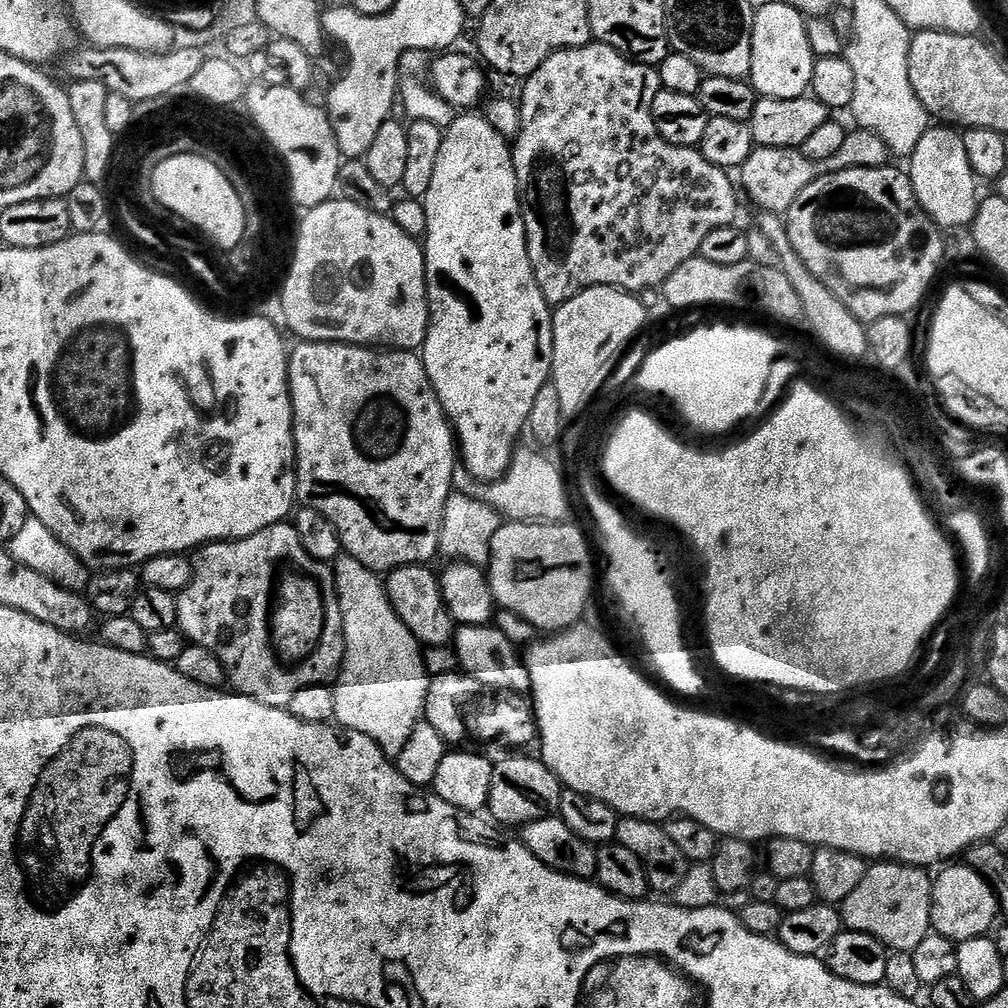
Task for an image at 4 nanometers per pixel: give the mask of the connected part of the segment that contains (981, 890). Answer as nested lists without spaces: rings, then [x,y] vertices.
[[[963,862],[953,863],[945,868],[948,869],[940,877],[937,875],[932,885],[934,931],[957,942],[985,935],[998,920],[996,892],[988,885],[988,881],[983,880],[977,872]]]

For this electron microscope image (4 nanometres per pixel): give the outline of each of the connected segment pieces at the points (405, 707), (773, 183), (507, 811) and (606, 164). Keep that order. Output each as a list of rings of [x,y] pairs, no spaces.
[[[344,554],[341,555],[340,561],[335,561],[336,569],[336,589],[338,590],[338,602],[342,606],[342,626],[346,634],[346,654],[344,655],[344,668],[340,671],[338,679],[334,684],[334,714],[336,715],[335,723],[342,728],[350,730],[358,730],[358,734],[366,734],[366,738],[374,738],[374,742],[378,742],[378,746],[390,758],[394,758],[402,750],[402,746],[406,746],[406,742],[410,742],[410,734],[414,734],[416,725],[421,723],[422,717],[425,715],[428,707],[428,686],[430,677],[428,671],[424,669],[424,653],[422,645],[416,636],[402,622],[402,618],[398,618],[398,614],[394,610],[394,606],[388,597],[388,589],[385,581],[381,579],[375,572],[371,572],[366,566],[362,566],[362,562],[358,562],[358,558]]]
[[[861,128],[849,131],[841,149],[831,158],[811,160],[799,148],[757,148],[753,147],[750,158],[738,170],[738,184],[750,199],[754,200],[765,212],[787,213],[788,207],[820,176],[827,172],[841,172],[851,168],[882,168],[889,161],[890,153],[880,138],[872,131]]]
[[[512,754],[509,760],[499,761],[494,770],[494,782],[490,782],[490,798],[487,811],[500,824],[523,826],[557,815],[560,811],[562,785],[556,775],[535,755]]]
[[[593,42],[581,48],[564,48],[561,52],[550,54],[546,62],[542,62],[538,70],[534,70],[534,74],[526,77],[523,84],[524,89],[520,92],[520,108],[512,100],[490,101],[489,99],[483,105],[485,108],[482,108],[482,115],[490,122],[490,126],[494,126],[494,130],[498,130],[498,134],[502,134],[504,140],[514,141],[511,145],[512,161],[520,191],[520,209],[524,215],[530,266],[534,270],[534,278],[538,278],[538,286],[548,304],[553,306],[565,304],[570,302],[570,298],[582,294],[582,290],[598,286],[623,288],[625,292],[633,294],[639,294],[647,287],[659,289],[666,282],[666,278],[670,278],[670,274],[674,274],[674,270],[682,266],[682,262],[699,257],[702,242],[713,230],[737,223],[736,211],[739,210],[740,204],[736,201],[738,188],[733,177],[731,180],[728,177],[731,175],[725,169],[714,166],[714,162],[706,162],[699,147],[674,146],[666,142],[662,134],[658,134],[658,126],[654,126],[652,107],[654,98],[662,89],[660,73],[653,65],[629,60],[627,56],[610,46]]]

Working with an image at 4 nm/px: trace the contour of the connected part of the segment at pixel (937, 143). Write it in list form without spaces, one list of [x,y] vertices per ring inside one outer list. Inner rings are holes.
[[[936,124],[930,126],[918,140],[908,158],[908,173],[914,186],[915,196],[929,217],[943,229],[969,227],[976,216],[980,193],[976,188],[978,178],[966,157],[963,135],[953,127]]]

